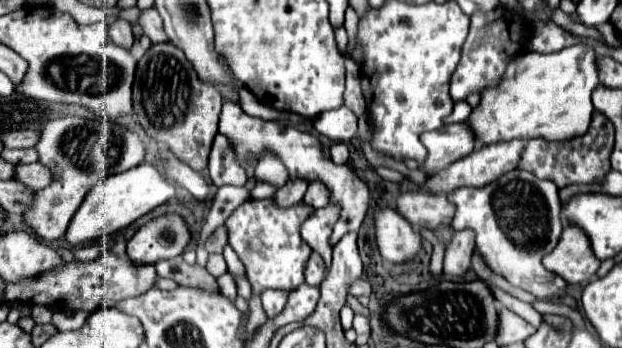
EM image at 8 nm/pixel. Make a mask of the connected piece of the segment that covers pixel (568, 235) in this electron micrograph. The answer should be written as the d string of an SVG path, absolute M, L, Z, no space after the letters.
M563 229L557 247L545 255L545 269L557 273L567 283L587 283L597 275L601 261L589 253L589 243L583 235L573 235L571 229Z

